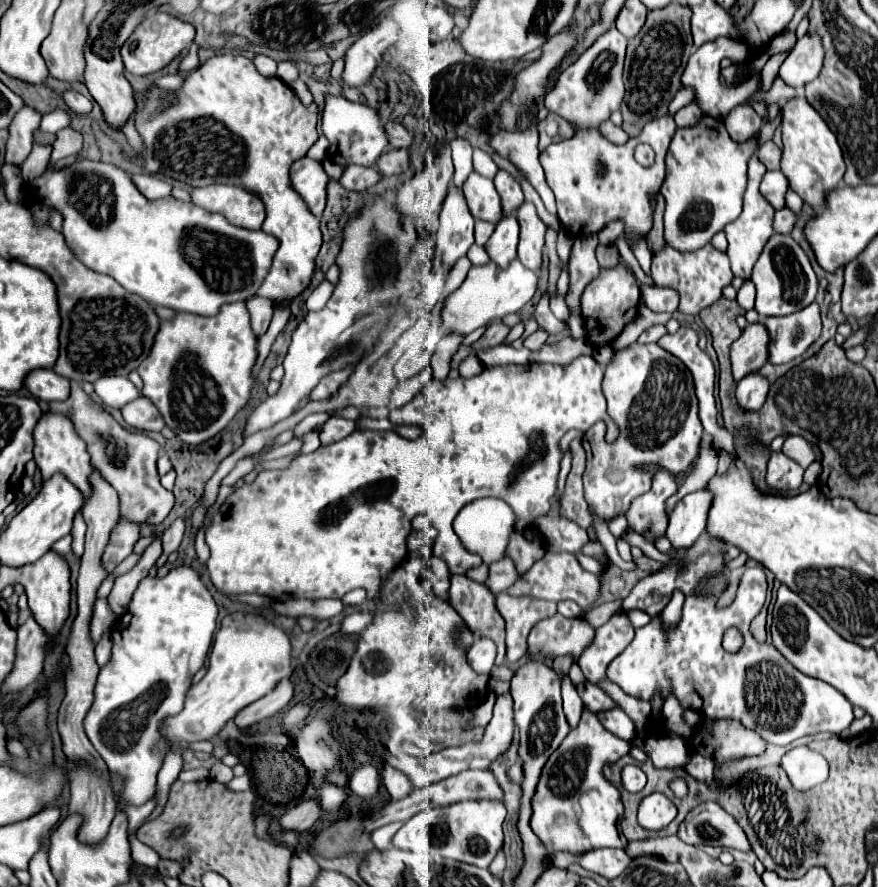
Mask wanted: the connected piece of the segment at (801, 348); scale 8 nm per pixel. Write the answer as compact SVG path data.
M812 303L788 317L766 317L764 327L770 335L768 361L782 365L802 355L820 337L820 309Z

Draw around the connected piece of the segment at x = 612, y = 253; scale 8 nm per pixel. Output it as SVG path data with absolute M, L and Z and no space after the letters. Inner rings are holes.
M614 245L610 247L598 247L596 249L596 259L602 269L606 267L616 267L618 265L618 249Z

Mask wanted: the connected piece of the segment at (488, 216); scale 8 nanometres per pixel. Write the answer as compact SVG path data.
M472 171L462 185L462 191L464 191L464 197L468 201L470 213L476 219L484 219L490 223L498 223L502 219L500 199L498 199L498 193L494 189L492 179L482 177L480 173Z

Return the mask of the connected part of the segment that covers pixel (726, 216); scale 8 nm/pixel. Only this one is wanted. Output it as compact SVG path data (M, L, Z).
M704 115L696 125L692 127L682 127L676 129L672 143L668 147L666 153L666 179L662 183L660 193L666 199L666 213L664 213L664 227L666 227L666 241L680 249L680 251L696 251L700 247L704 247L704 243L708 243L712 239L714 233L722 231L726 223L730 223L732 219L736 219L742 211L742 195L746 191L746 169L748 169L748 159L758 151L758 139L760 139L760 131L756 135L752 135L750 139L746 139L744 143L736 143L730 139L724 121Z

